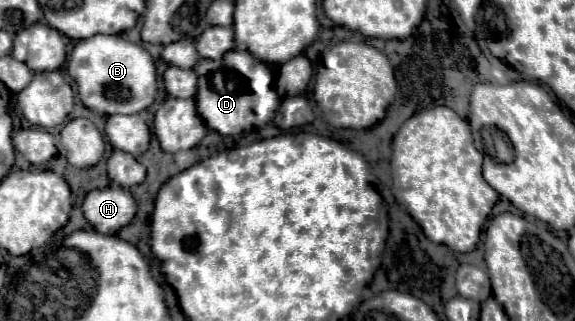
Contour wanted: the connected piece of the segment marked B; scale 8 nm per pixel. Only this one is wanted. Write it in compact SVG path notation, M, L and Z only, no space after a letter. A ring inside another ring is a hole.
M93 35L77 41L67 63L69 75L79 85L79 99L85 107L101 113L133 115L147 109L157 95L157 71L153 57L142 45L127 41L121 35Z

